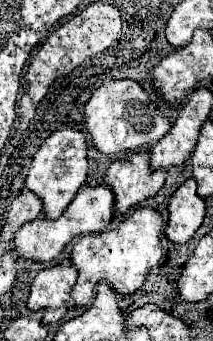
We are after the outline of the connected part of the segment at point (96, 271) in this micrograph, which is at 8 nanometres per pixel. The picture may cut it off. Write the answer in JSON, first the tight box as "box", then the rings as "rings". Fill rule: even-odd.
{"box":[70,208,162,308],"rings":[[[138,208],[134,210],[118,228],[102,232],[102,234],[88,234],[82,236],[70,256],[70,264],[78,270],[78,282],[72,290],[72,300],[80,308],[88,308],[94,296],[94,288],[100,280],[106,280],[116,292],[130,296],[142,288],[148,272],[160,262],[162,246],[160,246],[160,232],[162,232],[162,216],[154,208]]]}

